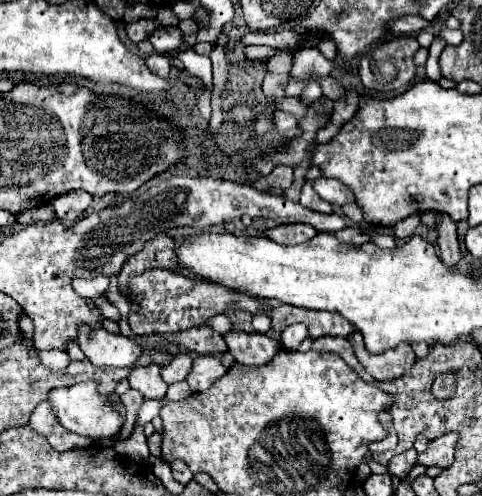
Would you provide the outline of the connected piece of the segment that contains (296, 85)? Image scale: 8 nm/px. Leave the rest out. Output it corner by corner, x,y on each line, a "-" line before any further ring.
290,76
290,82
288,82
288,86
286,86
286,94
288,94
288,96
300,96
300,92
304,90
308,78
310,78
310,76
306,76
304,80
298,78
298,76

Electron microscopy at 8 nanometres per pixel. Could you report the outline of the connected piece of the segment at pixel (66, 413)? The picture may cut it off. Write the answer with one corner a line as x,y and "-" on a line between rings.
80,382
80,384
70,386
70,388
56,388
50,392
48,398
54,406
54,412
58,412
60,424
70,432
98,440
98,438
116,436
122,428
122,418
120,418
118,410
108,402
112,396
100,394
98,386
94,382

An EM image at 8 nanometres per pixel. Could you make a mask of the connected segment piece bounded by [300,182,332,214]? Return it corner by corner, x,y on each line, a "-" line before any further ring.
306,182
306,184
302,186
300,204
302,204
302,206
306,206
306,208
310,208
310,210
322,212
322,214
332,214
332,204
330,204
330,202
326,202
326,200
322,200
322,198
314,192
314,188
312,188
312,184
310,184
310,182

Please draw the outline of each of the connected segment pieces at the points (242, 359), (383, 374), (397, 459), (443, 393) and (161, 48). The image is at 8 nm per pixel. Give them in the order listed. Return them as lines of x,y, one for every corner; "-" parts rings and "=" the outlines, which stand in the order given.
230,330
224,334
224,340
228,344
228,352
244,366
264,366
280,352
280,342
266,334
=
358,330
352,332
352,346
354,346
354,354
358,358
358,362
366,368
366,372
374,378
374,380
394,380
400,378
400,374
404,374
404,370
408,370
408,366
412,366
414,362
414,352
410,348
410,344
400,344
392,350
386,350
384,354
368,354
364,348
364,338
=
410,448
410,450
406,450
406,452
398,454
398,456
394,456
394,458
388,462
388,472
390,472
392,476
398,476
400,480
404,480
406,474
414,468
416,456
418,456
418,452
416,452
414,448
=
438,376
434,380
434,392
438,398
446,398
446,396
452,396
454,394
454,376
=
158,28
146,38
156,52
164,54
166,50
176,50
182,44
182,32
178,28

